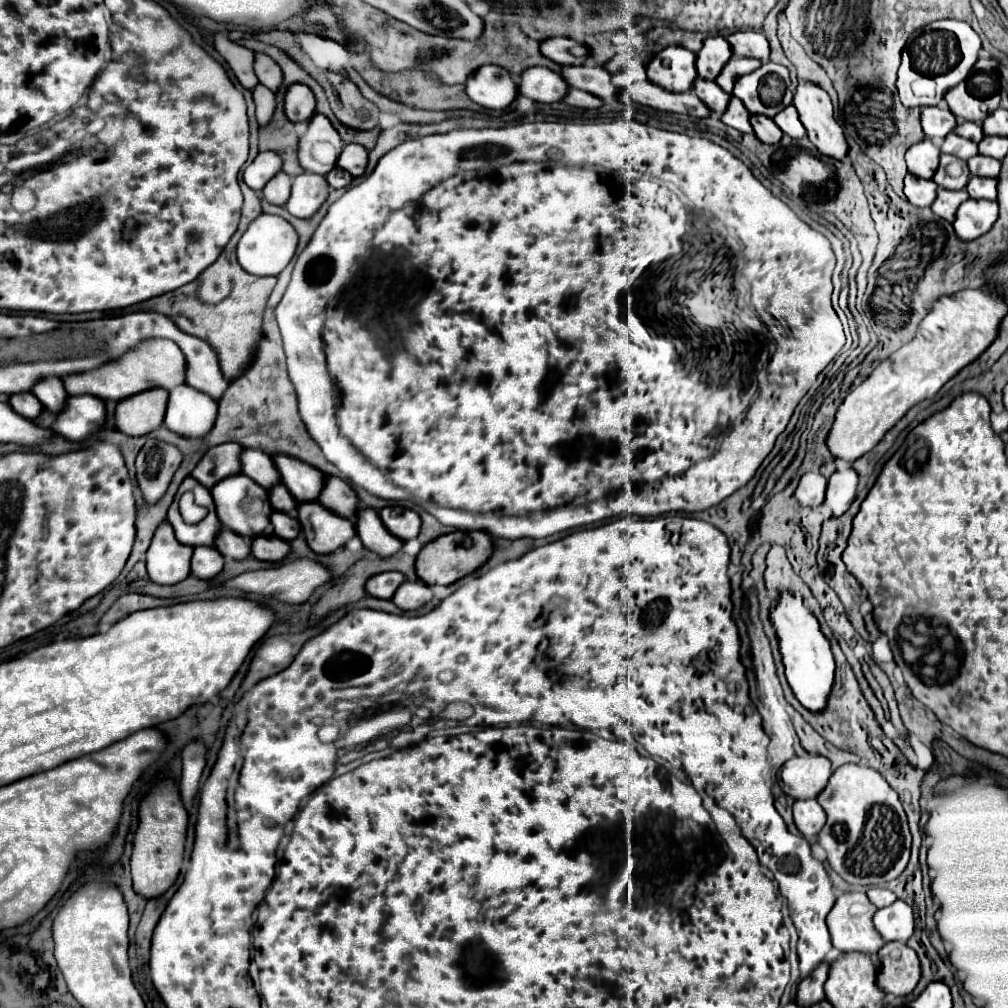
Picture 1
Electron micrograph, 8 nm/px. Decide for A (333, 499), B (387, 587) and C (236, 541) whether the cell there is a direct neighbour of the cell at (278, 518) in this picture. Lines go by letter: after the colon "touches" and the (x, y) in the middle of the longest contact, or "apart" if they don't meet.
A: apart
B: apart
C: apart

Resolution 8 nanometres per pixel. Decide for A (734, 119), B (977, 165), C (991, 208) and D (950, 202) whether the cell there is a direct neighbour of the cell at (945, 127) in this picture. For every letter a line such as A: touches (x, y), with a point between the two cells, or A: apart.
A: apart
B: apart
C: apart
D: apart

